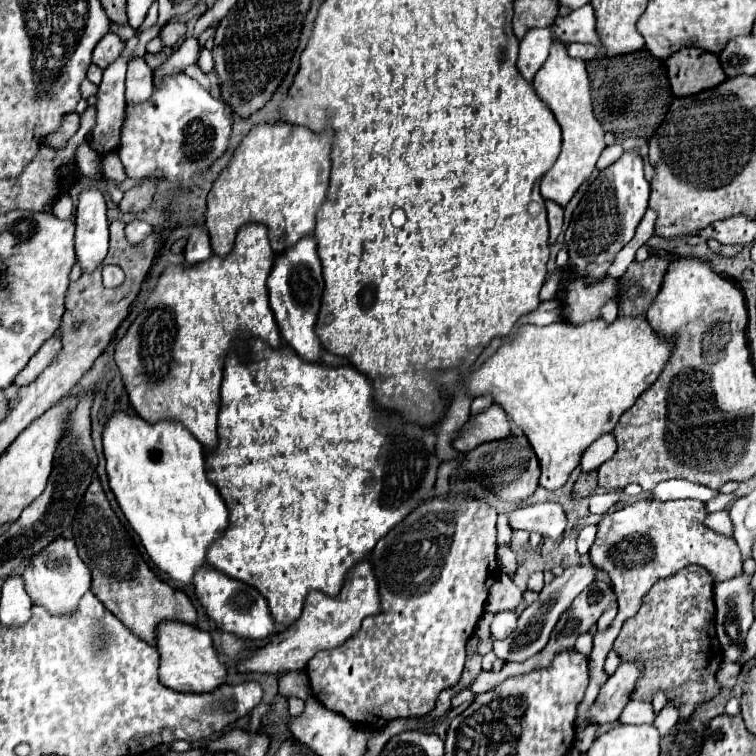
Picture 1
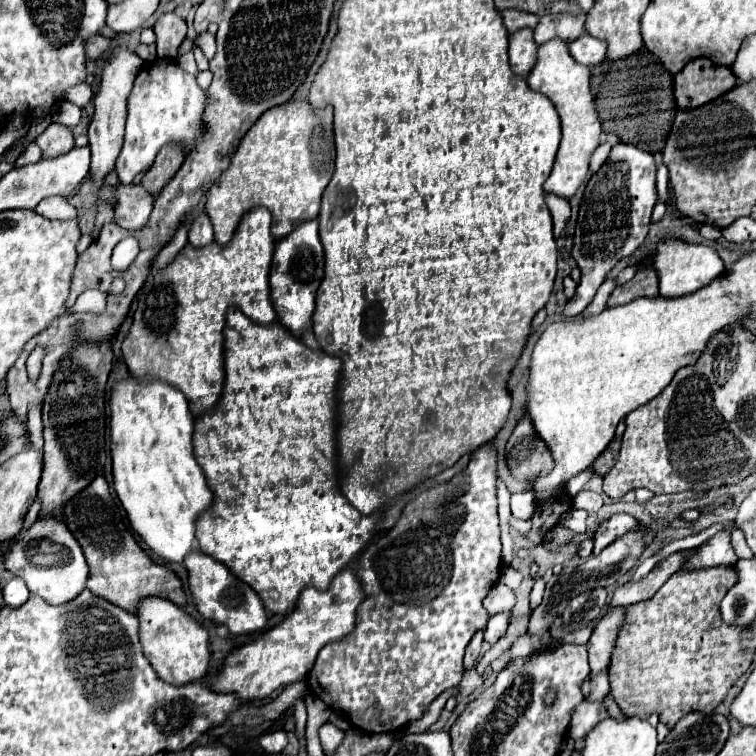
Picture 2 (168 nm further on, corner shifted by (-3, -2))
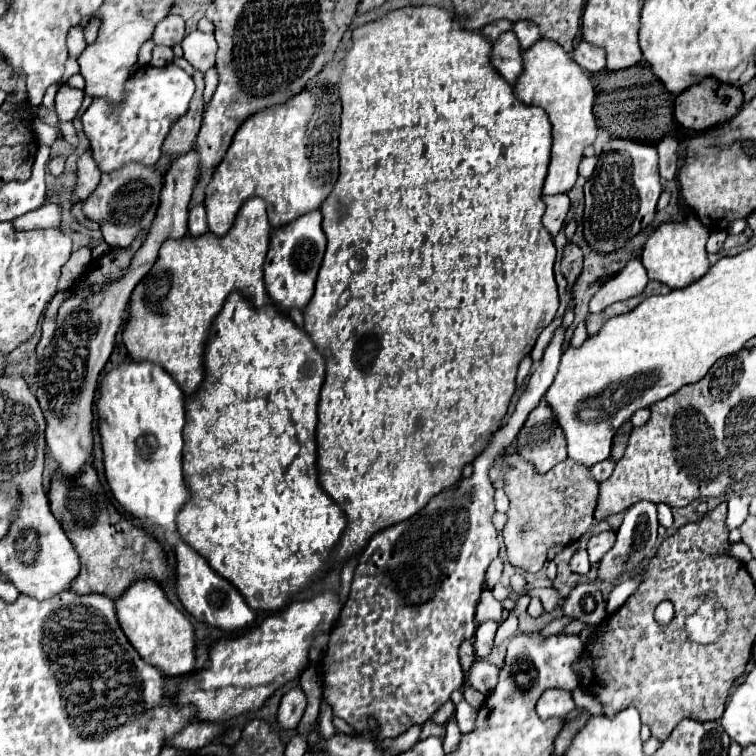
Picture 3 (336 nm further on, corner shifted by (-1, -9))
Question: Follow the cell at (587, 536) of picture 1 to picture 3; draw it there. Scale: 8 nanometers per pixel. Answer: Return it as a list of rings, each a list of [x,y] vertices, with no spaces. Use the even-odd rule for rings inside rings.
[[[580,549],[580,551],[574,553],[574,557],[570,559],[570,569],[576,571],[576,573],[580,573],[580,575],[588,573],[590,561],[588,561],[588,555],[586,555],[586,549]]]

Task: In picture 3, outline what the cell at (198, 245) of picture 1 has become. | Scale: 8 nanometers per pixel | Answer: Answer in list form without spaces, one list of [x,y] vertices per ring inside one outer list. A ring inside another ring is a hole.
[[[196,205],[196,207],[190,209],[190,217],[188,217],[188,233],[190,233],[192,237],[200,237],[200,235],[208,233],[204,205]]]

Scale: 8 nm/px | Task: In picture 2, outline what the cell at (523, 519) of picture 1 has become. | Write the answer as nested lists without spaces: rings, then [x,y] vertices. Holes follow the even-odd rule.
[[[526,492],[515,493],[510,498],[511,513],[520,518],[520,520],[528,520],[532,510],[534,510],[534,504],[532,504],[532,496],[526,494]]]

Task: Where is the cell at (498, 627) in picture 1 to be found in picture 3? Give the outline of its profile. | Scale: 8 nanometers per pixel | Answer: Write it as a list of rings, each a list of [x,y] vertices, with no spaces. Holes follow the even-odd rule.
[[[484,621],[484,623],[478,625],[476,635],[474,635],[474,647],[476,647],[478,657],[484,657],[484,655],[488,655],[492,651],[496,631],[498,631],[496,621]]]

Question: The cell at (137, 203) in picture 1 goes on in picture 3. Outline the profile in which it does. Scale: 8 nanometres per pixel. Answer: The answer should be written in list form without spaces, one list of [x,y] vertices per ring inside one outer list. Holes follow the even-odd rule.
[[[200,71],[194,73],[194,83],[196,83],[196,91],[194,91],[188,113],[180,121],[176,121],[176,125],[172,125],[168,137],[162,145],[162,155],[166,155],[170,159],[170,163],[194,147],[198,129],[200,129],[200,121],[202,121],[202,113],[204,113],[204,99],[202,99],[204,79],[202,79]]]

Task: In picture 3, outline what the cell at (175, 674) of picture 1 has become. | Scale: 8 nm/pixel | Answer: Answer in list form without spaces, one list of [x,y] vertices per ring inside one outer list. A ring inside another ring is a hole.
[[[138,581],[128,587],[128,593],[116,599],[116,613],[122,631],[146,663],[158,667],[168,677],[184,677],[194,671],[194,625],[168,601],[156,581]]]

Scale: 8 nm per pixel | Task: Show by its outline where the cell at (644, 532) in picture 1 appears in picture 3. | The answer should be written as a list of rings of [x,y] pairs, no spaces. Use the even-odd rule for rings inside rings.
[[[604,531],[604,533],[598,533],[598,535],[590,537],[590,541],[588,541],[588,555],[590,555],[590,563],[592,565],[596,565],[604,557],[604,553],[608,549],[612,549],[614,537],[616,537],[614,531]]]

